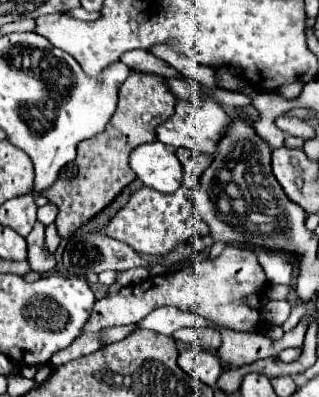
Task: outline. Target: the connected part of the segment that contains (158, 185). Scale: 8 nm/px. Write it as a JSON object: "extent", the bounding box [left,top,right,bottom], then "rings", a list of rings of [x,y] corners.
{"extent":[130,141,182,193],"rings":[[[158,141],[136,147],[130,155],[130,167],[146,187],[160,193],[174,193],[182,183],[180,161]]]}

